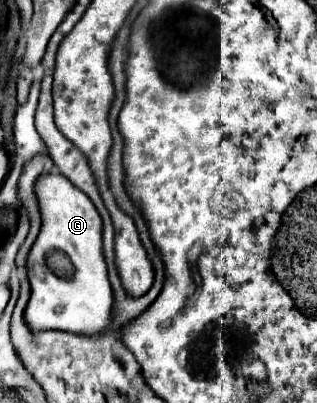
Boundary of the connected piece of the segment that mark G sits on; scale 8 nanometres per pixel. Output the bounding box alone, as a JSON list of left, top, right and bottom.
[24,173,112,335]

